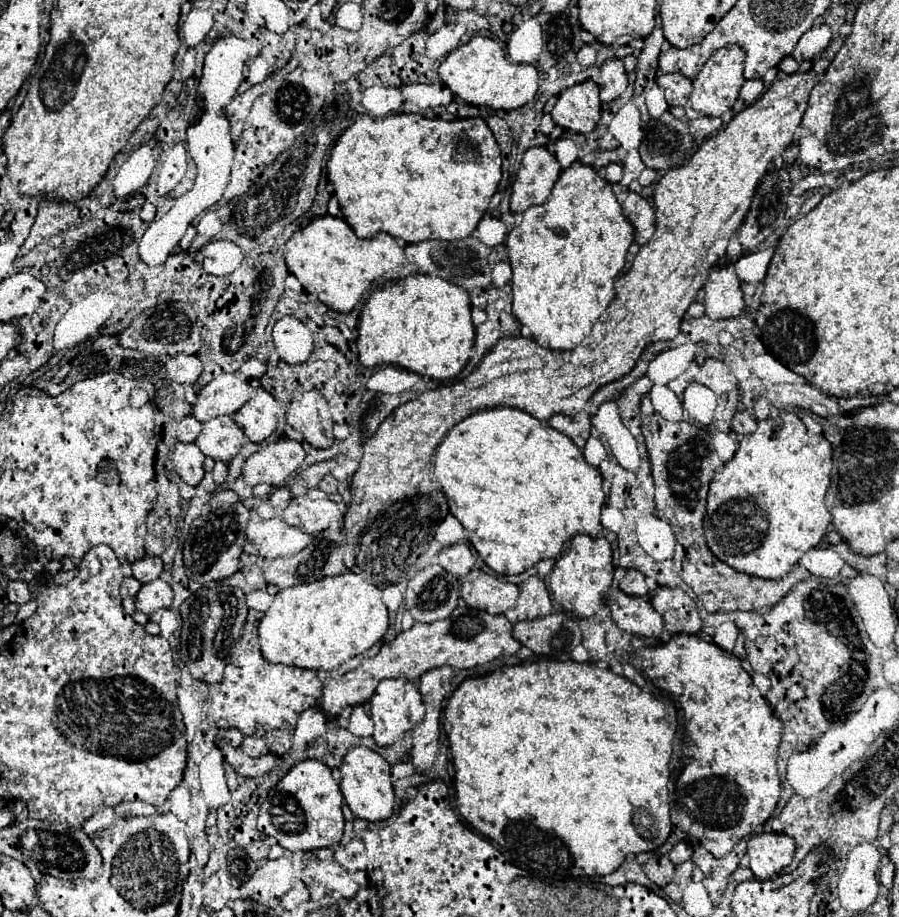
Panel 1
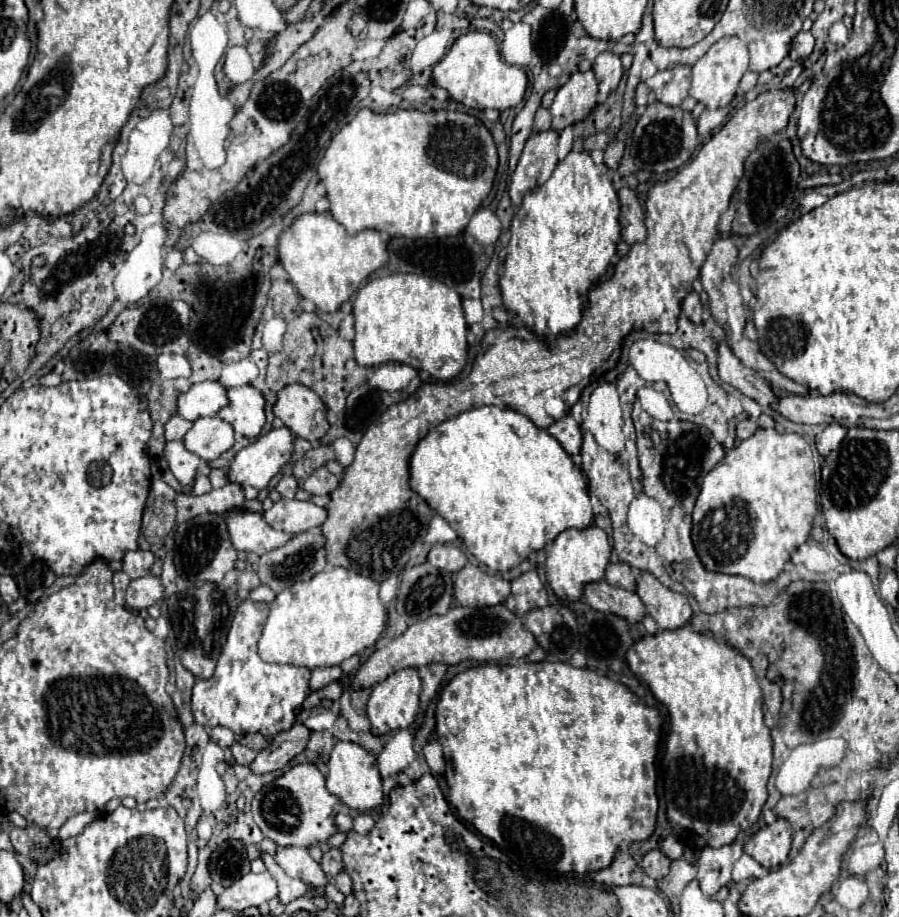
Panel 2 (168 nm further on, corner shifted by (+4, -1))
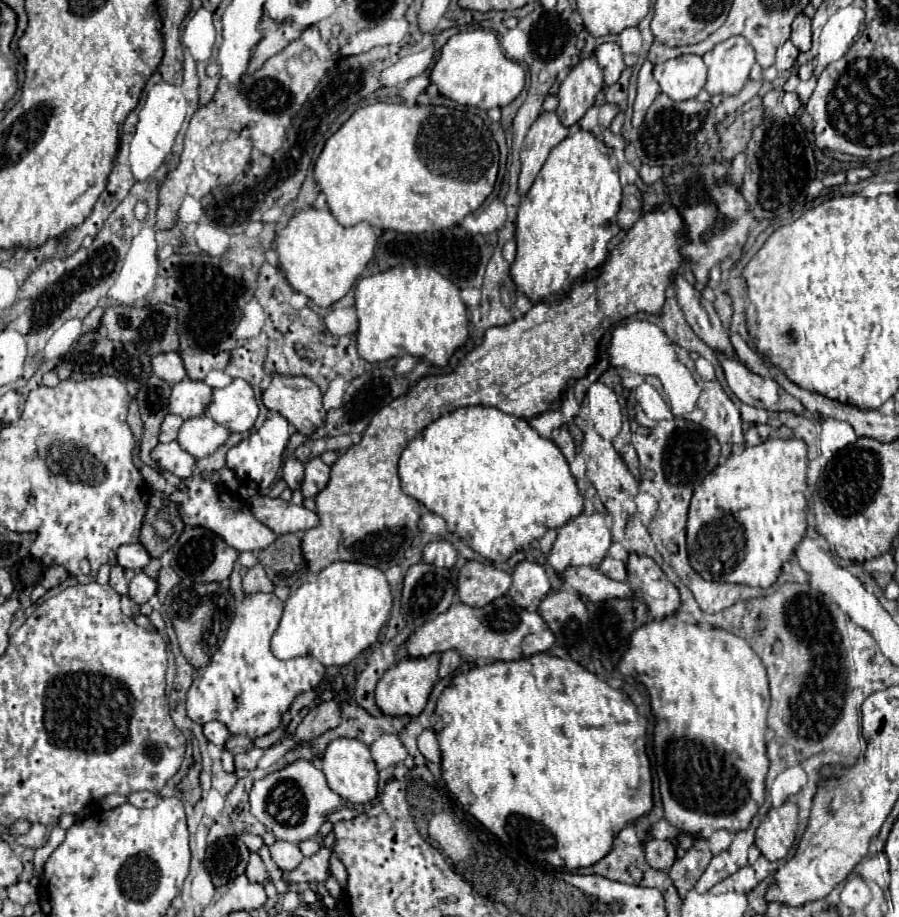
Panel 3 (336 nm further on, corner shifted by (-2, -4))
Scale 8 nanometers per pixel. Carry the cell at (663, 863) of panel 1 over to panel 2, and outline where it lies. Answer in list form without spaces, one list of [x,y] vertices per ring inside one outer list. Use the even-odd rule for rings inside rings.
[[[650,850],[644,854],[642,858],[642,868],[646,870],[646,874],[654,880],[662,880],[666,876],[666,870],[670,870],[670,858],[660,850]]]

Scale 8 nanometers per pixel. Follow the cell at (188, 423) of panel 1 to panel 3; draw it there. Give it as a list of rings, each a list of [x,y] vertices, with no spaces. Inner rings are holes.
[[[168,415],[160,427],[160,443],[170,443],[176,441],[176,433],[180,431],[180,425],[184,423],[182,417],[176,415]]]

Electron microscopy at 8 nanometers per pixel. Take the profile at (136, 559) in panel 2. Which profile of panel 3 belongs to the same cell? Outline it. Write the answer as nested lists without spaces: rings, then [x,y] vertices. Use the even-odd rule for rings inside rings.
[[[134,543],[134,545],[122,545],[118,549],[118,563],[124,567],[124,569],[132,569],[132,571],[142,571],[148,563],[150,563],[150,555],[148,551],[140,545],[140,543]]]

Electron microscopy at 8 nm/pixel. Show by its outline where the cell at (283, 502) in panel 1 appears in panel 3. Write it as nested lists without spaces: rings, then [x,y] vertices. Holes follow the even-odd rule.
[[[294,457],[286,459],[282,479],[286,481],[286,485],[288,485],[292,491],[298,491],[300,485],[302,485],[302,479],[304,479],[304,465],[302,465],[298,459],[294,459]]]

